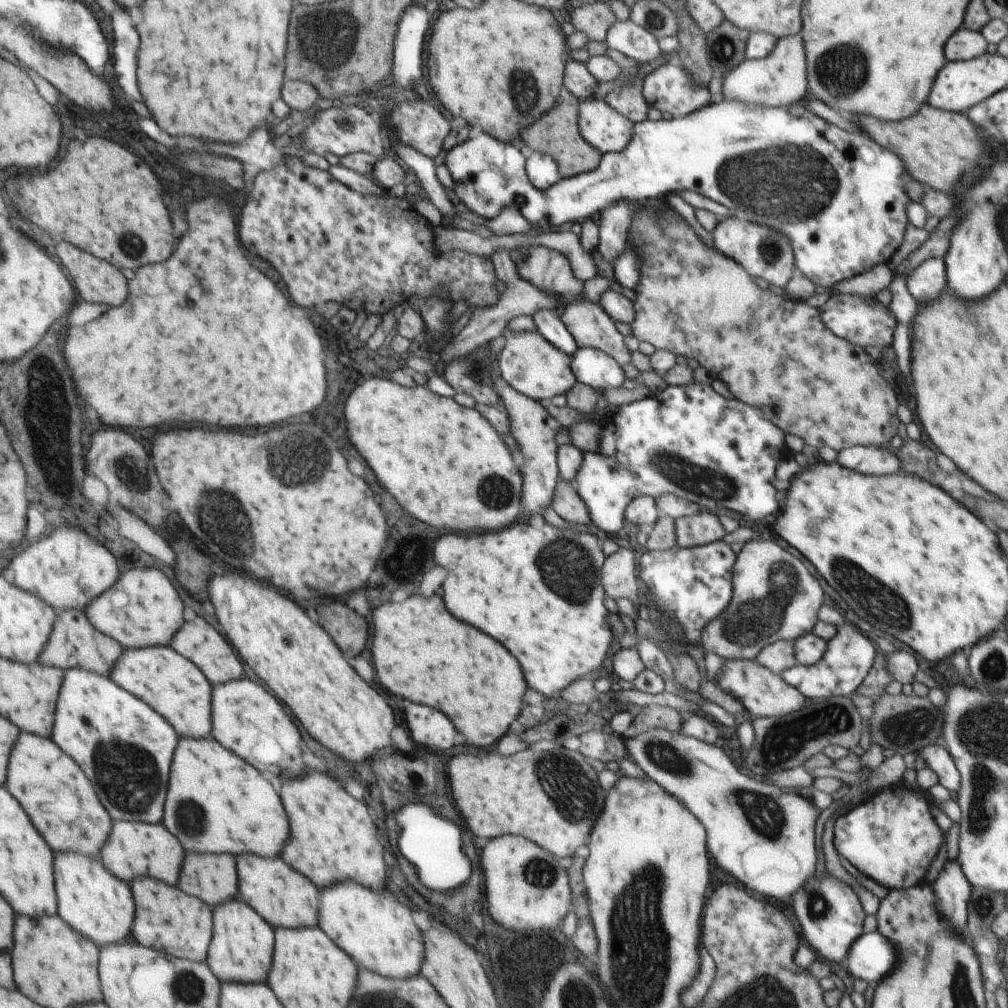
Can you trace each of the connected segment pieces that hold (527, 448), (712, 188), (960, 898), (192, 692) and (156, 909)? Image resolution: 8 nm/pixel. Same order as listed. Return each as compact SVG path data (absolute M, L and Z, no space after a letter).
M499 371L493 372L493 389L504 405L508 414L508 426L512 438L516 440L518 450L522 454L522 462L517 468L522 478L521 498L525 500L525 513L522 516L531 516L537 512L542 514L546 506L551 506L554 489L559 479L557 469L556 434L562 427L542 405L540 401L517 393L502 377Z
M724 99L720 103L711 104L707 107L695 110L683 117L674 117L671 120L652 121L644 119L642 122L635 123L631 141L623 151L615 153L602 154L601 163L591 171L575 177L566 177L560 179L553 184L550 191L542 191L537 189L528 178L525 162L527 151L517 149L512 144L506 144L503 141L496 140L494 137L486 134L478 134L476 138L466 139L463 143L456 145L445 155L446 168L450 172L450 178L454 182L454 194L456 198L474 214L482 216L482 218L493 219L498 216L502 210L513 209L518 212L532 224L538 224L540 231L548 231L549 229L562 229L578 222L582 222L588 217L596 218L603 210L618 201L629 200L639 201L644 204L648 200L658 199L672 191L694 190L726 206L734 216L750 217L776 224L785 230L786 234L791 237L792 248L795 252L795 268L804 273L815 285L819 291L830 290L836 283L851 279L852 277L861 275L869 271L877 264L887 263L893 265L895 255L903 243L905 228L907 227L908 216L906 216L905 205L912 202L904 193L904 178L910 180L910 176L906 174L903 162L898 160L898 156L892 150L885 149L879 144L874 144L872 140L868 140L866 136L856 132L843 130L836 125L826 122L822 118L814 115L813 112L799 106L798 103L790 105L782 105L777 107L765 107L754 104L753 102L741 101L736 99Z
M957 859L947 860L934 882L938 908L956 930L964 930L968 918L970 883L962 872Z
M146 647L143 649L124 649L123 655L117 660L111 676L120 680L120 686L136 696L144 696L144 700L156 709L162 716L168 716L172 728L180 737L194 737L204 739L211 734L211 702L213 686L208 682L204 673L184 655L176 652L172 647Z
M137 877L132 892L136 892L136 928L132 927L131 936L136 936L136 941L174 958L205 962L213 933L213 912L204 901L150 877Z

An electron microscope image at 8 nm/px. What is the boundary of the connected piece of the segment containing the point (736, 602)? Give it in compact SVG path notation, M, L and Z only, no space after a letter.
M757 540L744 543L737 554L732 573L733 597L718 620L707 622L701 632L701 644L706 653L713 652L723 659L755 659L758 653L769 644L787 640L794 641L812 632L819 618L818 612L824 604L820 582L808 572L806 564L790 554L774 540Z

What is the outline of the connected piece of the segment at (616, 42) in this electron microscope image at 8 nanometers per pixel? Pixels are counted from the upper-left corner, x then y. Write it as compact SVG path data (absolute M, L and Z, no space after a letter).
M630 18L611 24L607 30L606 41L610 48L639 60L638 68L643 64L651 64L661 54L657 38Z

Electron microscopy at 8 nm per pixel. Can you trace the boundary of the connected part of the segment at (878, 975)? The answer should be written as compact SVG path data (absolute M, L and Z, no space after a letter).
M878 931L863 932L851 944L845 962L855 978L877 983L896 966L896 952Z

